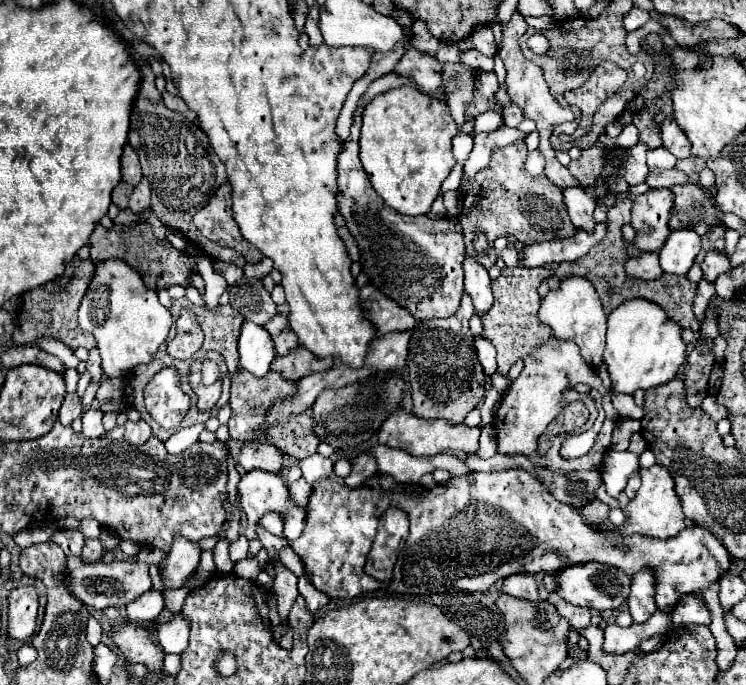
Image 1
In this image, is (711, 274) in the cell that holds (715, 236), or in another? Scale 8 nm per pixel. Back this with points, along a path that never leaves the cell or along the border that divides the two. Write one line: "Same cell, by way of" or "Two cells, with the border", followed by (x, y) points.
Two cells, with the border (700, 263), (704, 259), (704, 256), (708, 253), (708, 250), (718, 249), (724, 251)

